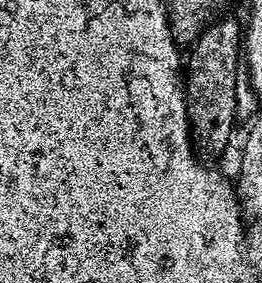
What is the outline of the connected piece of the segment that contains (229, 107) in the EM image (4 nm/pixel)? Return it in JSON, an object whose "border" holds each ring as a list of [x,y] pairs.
{"border":[[[215,19],[194,41],[184,64],[184,87],[186,90],[186,113],[190,119],[190,131],[202,139],[202,144],[210,152],[222,152],[230,140],[230,131],[236,125],[236,68],[244,56],[244,28],[234,20]]]}

